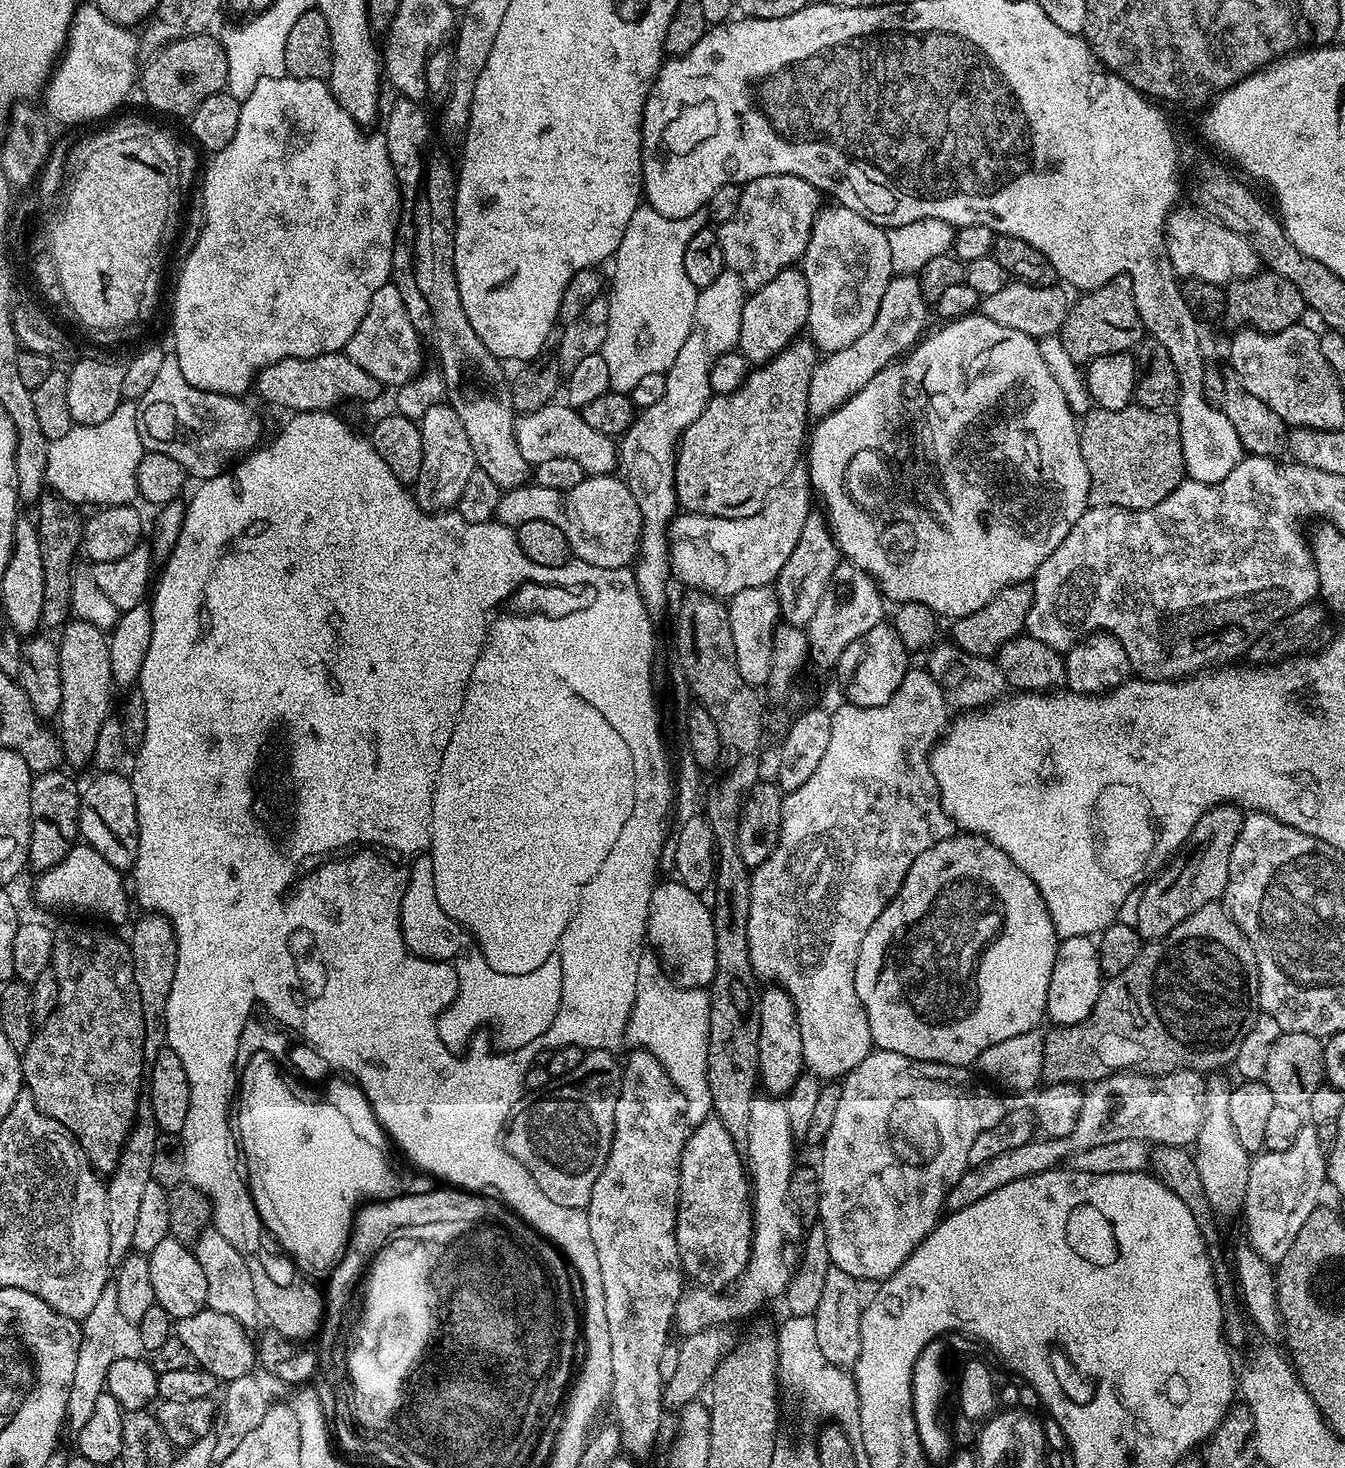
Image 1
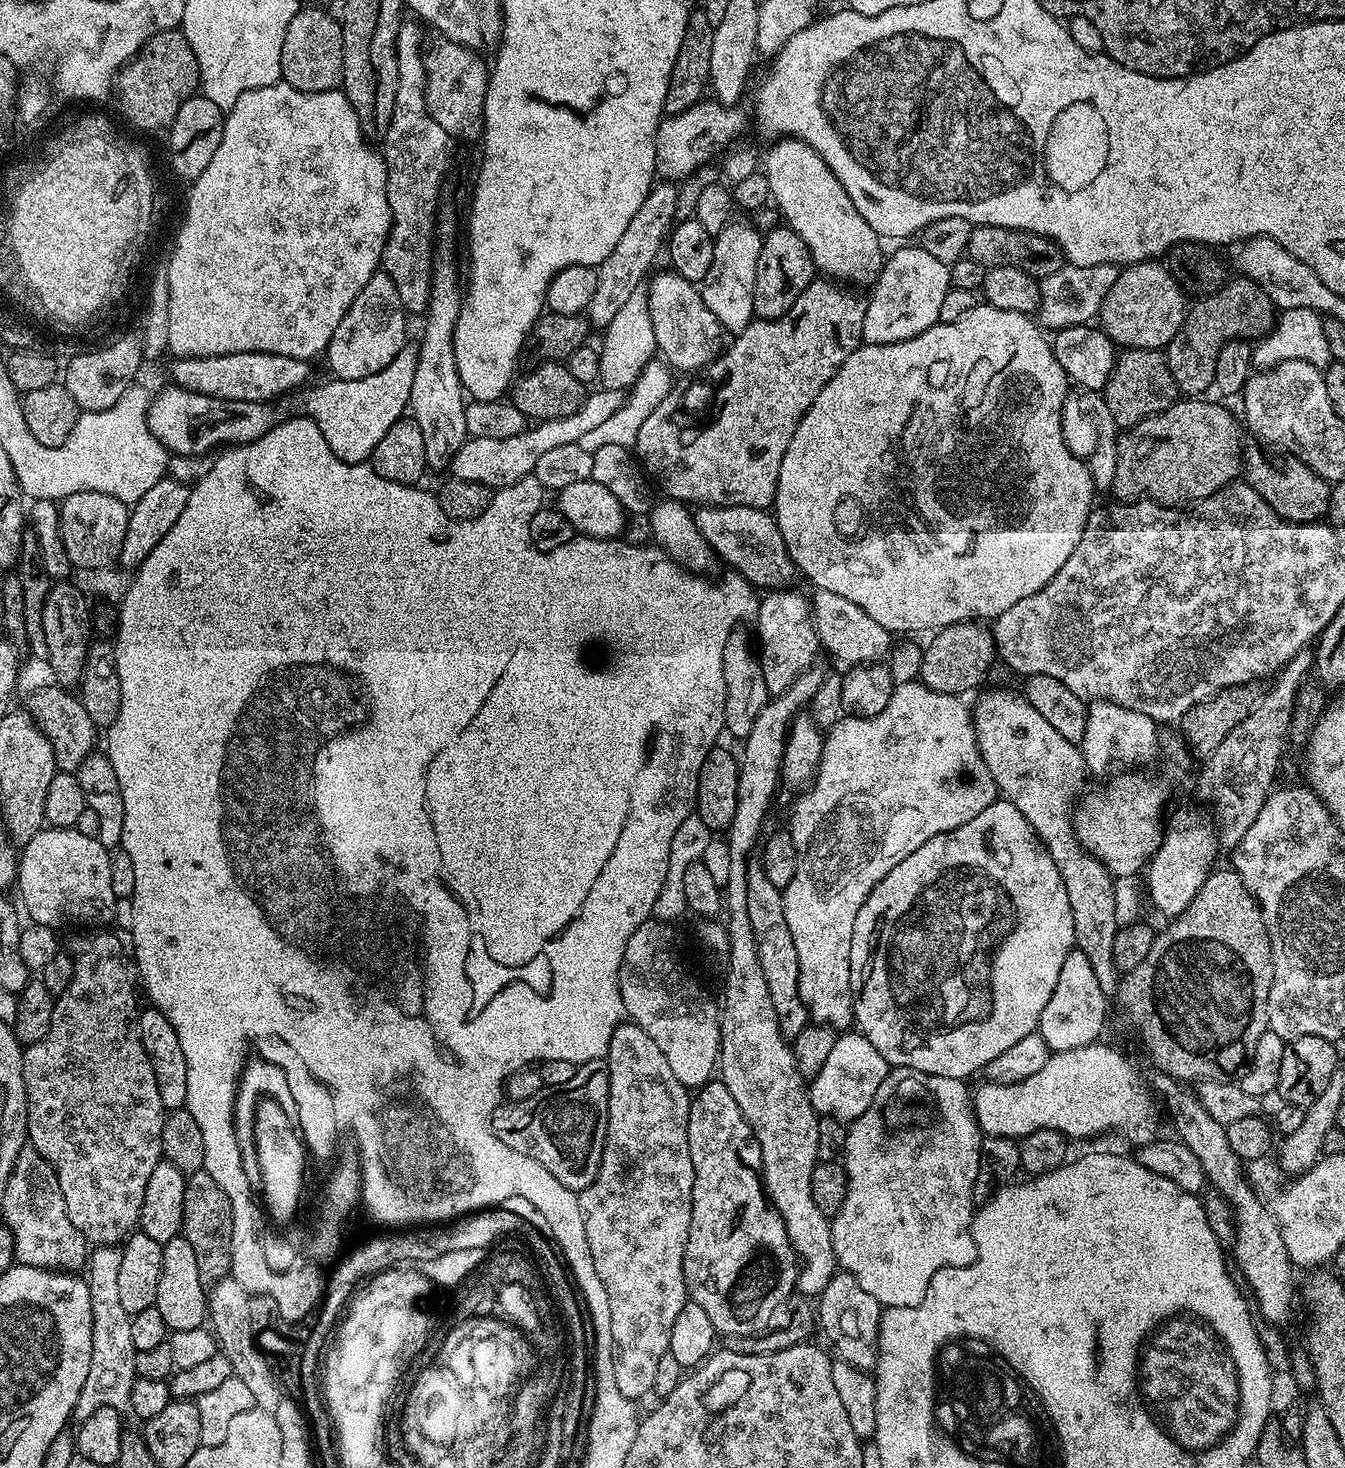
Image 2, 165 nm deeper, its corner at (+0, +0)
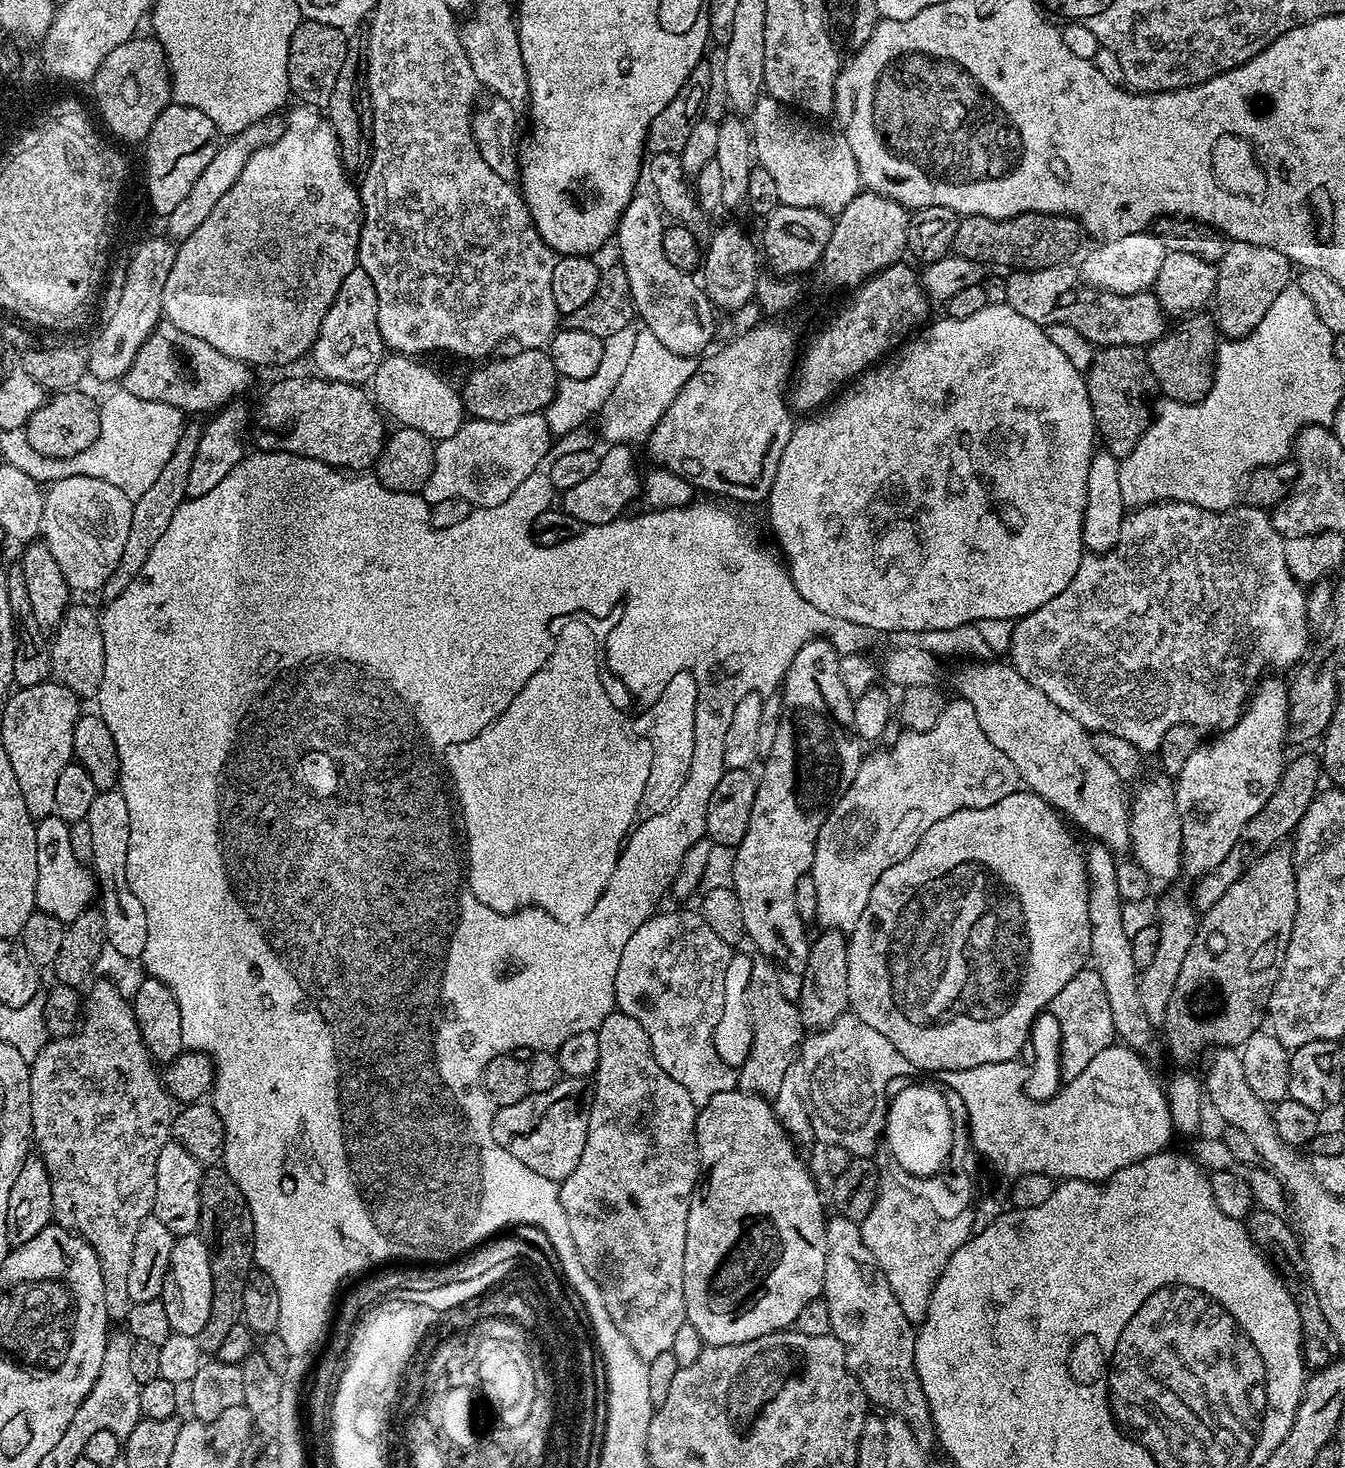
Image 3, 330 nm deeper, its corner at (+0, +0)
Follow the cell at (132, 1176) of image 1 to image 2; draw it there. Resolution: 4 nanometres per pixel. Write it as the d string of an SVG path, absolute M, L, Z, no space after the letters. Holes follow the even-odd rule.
M96 1246L91 1249L86 1265L92 1315L92 1349L90 1350L90 1370L86 1373L86 1382L82 1382L82 1394L78 1394L76 1403L74 1416L77 1421L90 1418L94 1410L127 1409L130 1386L134 1386L137 1378L137 1350L130 1331L132 1317L126 1314L126 1309L120 1301L120 1291L118 1291L121 1263L122 1254L119 1247Z

